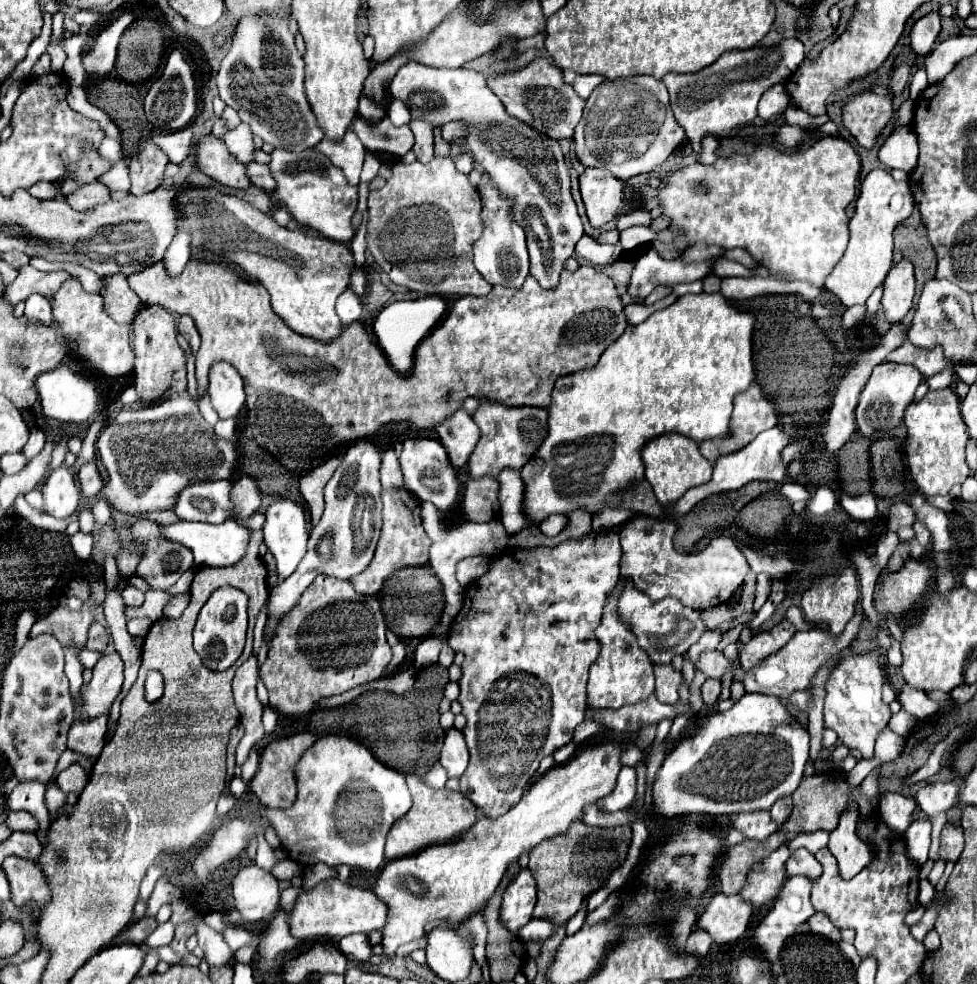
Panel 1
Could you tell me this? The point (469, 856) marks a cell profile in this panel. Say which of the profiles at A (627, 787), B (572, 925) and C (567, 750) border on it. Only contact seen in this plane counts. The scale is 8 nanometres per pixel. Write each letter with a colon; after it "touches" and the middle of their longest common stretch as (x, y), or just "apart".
A: touches (614, 787)
B: apart
C: touches (567, 760)

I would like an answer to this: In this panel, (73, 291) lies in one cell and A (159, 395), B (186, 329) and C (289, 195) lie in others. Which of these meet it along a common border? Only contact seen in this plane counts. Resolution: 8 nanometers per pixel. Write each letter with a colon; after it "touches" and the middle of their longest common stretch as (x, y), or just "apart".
A: touches (132, 348)
B: apart
C: apart

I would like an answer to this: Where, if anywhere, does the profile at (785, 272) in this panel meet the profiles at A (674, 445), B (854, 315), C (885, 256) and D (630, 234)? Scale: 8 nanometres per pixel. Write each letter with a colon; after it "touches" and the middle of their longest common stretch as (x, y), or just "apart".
A: apart
B: apart
C: touches (844, 251)
D: touches (671, 232)

